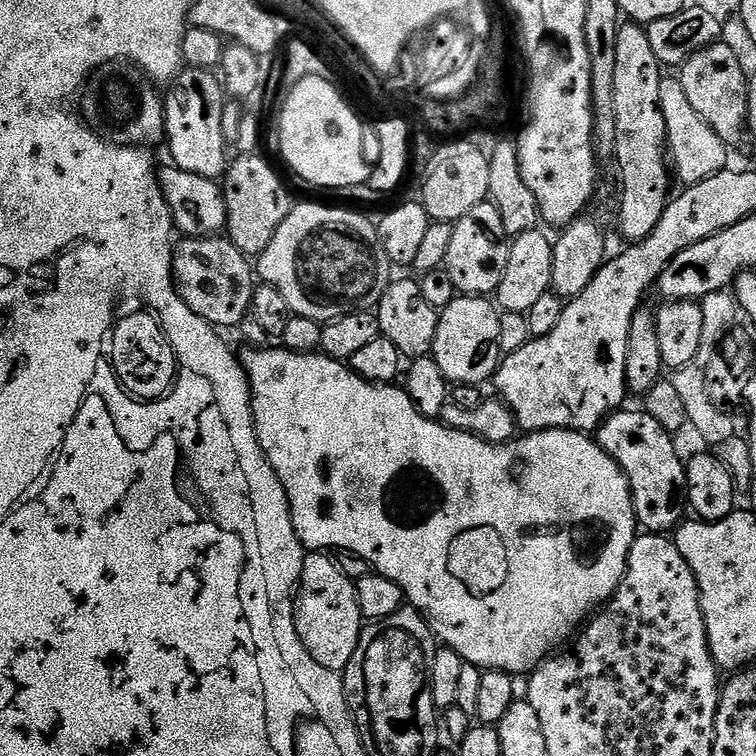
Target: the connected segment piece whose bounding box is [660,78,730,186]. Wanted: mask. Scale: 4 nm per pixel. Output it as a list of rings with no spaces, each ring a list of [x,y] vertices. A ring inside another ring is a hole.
[[[679,78],[661,79],[660,105],[662,106],[662,118],[666,118],[670,160],[674,165],[675,175],[676,172],[680,175],[681,185],[697,184],[729,167],[729,145],[724,144],[722,138],[714,134],[712,127],[694,111],[694,106],[690,106],[688,95],[686,90],[682,90],[682,82]]]

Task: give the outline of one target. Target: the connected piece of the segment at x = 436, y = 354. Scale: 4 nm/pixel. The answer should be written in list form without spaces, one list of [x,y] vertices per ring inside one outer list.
[[[457,295],[456,299],[450,302],[450,306],[439,309],[440,321],[438,330],[434,334],[434,346],[431,350],[431,357],[438,362],[444,377],[453,385],[475,384],[483,385],[483,380],[491,381],[500,367],[502,353],[498,342],[498,326],[500,325],[500,312],[497,305],[491,299],[483,296]]]

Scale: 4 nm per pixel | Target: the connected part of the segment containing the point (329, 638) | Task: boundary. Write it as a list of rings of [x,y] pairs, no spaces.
[[[312,550],[305,555],[294,607],[302,646],[306,646],[314,662],[326,666],[331,672],[343,673],[350,658],[354,658],[354,650],[360,641],[362,617],[356,585],[346,574],[342,574],[331,555],[320,550]]]

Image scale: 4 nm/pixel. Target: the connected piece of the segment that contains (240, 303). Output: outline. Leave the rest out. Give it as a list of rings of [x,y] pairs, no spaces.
[[[219,235],[181,239],[172,253],[172,279],[186,306],[217,330],[235,329],[252,307],[253,261],[239,252],[231,240]]]

